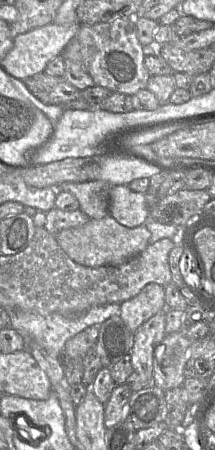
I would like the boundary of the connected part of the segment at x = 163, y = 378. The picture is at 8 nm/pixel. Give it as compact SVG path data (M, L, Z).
M182 331L165 335L154 348L153 384L164 391L183 385L190 345Z

